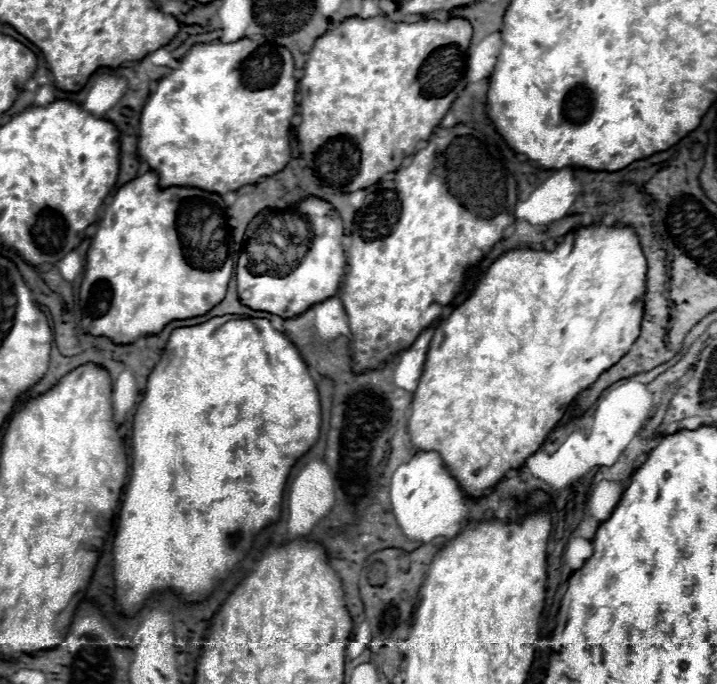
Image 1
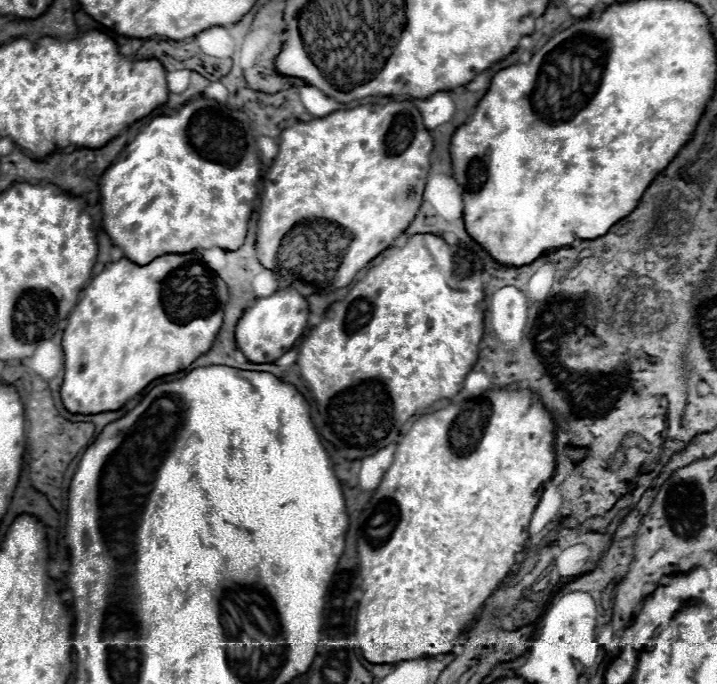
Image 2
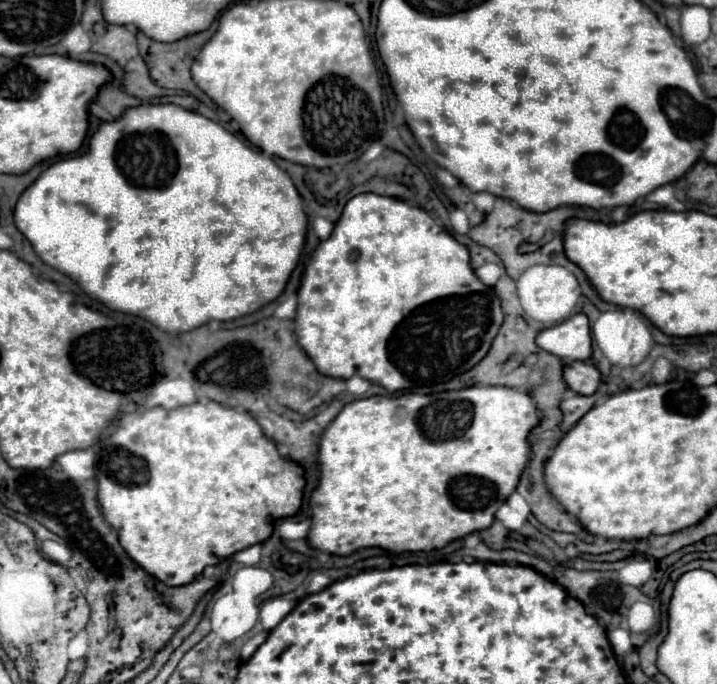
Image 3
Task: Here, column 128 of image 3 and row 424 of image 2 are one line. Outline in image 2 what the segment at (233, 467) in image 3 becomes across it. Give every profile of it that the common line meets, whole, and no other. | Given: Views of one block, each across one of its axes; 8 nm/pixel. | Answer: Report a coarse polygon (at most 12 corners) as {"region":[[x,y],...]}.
{"region":[[528,388],[418,418],[358,530],[356,642],[448,654],[556,466]]}

